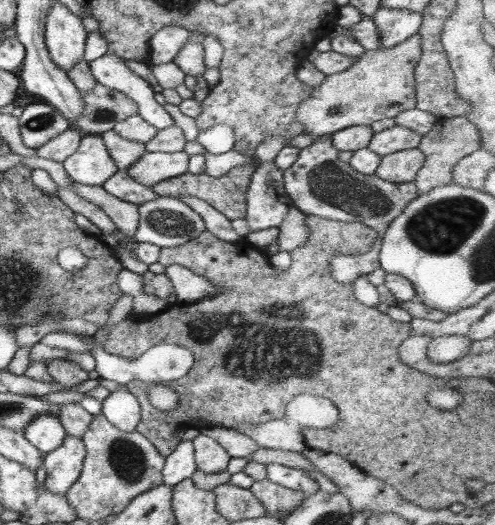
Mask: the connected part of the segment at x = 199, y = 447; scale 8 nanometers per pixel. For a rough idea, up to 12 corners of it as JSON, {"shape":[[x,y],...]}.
{"shape":[[199,434],[192,441],[198,470],[226,471],[231,457],[217,441]]}

